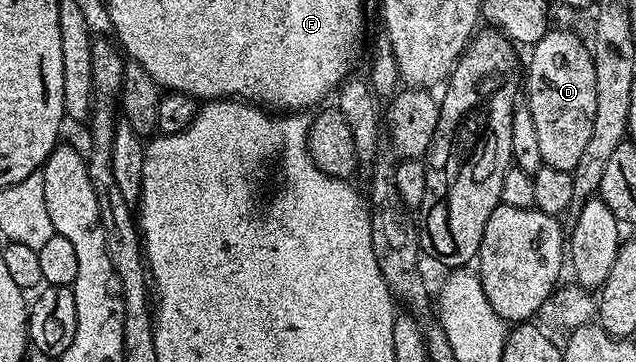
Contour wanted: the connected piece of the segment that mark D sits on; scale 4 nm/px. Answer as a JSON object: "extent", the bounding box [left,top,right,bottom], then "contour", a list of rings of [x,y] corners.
{"extent":[525,32,597,173],"contour":[[[548,32],[530,49],[531,61],[525,64],[525,107],[533,114],[541,158],[548,168],[572,173],[585,152],[597,111],[597,81],[594,74],[592,49],[575,32]]]}

